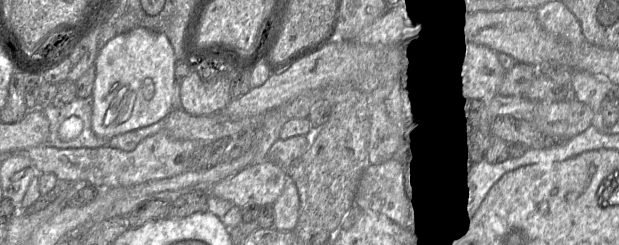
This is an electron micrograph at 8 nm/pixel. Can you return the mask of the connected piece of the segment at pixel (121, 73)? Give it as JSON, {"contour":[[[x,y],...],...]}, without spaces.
{"contour":[[[139,27],[109,40],[94,62],[91,127],[95,135],[109,140],[165,118],[172,110],[175,65],[173,47],[162,33]]]}

